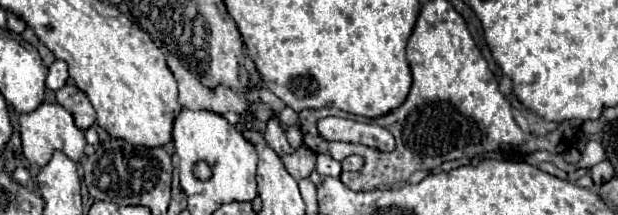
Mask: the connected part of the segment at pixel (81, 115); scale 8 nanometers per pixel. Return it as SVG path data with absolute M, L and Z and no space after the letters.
M67 83L63 89L59 89L55 99L57 99L57 103L61 107L65 107L73 115L75 125L79 129L85 131L85 129L89 129L95 123L95 109L93 109L93 105L89 103L87 95L81 93L73 83Z

